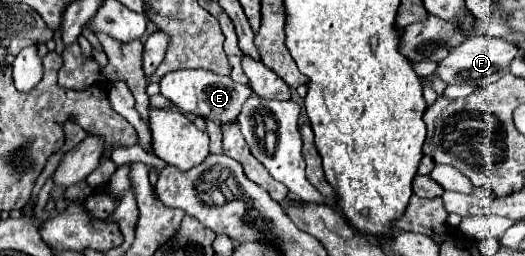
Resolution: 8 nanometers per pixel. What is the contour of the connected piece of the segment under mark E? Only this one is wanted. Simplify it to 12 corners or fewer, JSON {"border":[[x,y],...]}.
{"border":[[208,69],[172,71],[162,95],[216,125],[236,123],[252,95]]}

